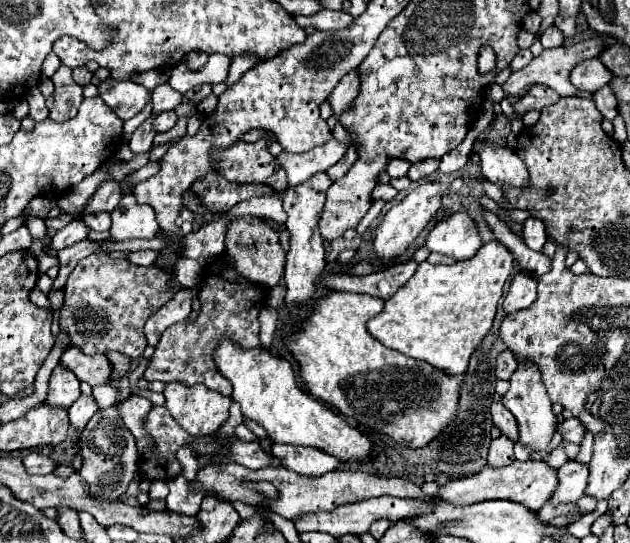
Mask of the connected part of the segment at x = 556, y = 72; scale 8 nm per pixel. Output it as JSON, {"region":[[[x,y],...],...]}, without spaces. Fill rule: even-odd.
{"region":[[[595,37],[595,39],[585,39],[585,41],[579,41],[579,43],[573,43],[573,45],[563,45],[563,47],[555,47],[555,49],[545,49],[539,57],[535,57],[527,67],[523,67],[521,71],[515,71],[501,87],[503,87],[503,91],[507,93],[507,95],[521,95],[527,87],[531,87],[531,85],[535,85],[535,83],[541,83],[541,85],[547,85],[547,87],[551,87],[551,89],[555,89],[561,97],[569,97],[574,96],[575,87],[570,82],[569,76],[571,73],[571,69],[577,65],[577,63],[581,63],[581,61],[585,61],[585,59],[593,59],[593,57],[599,57],[599,53],[603,51],[603,47],[605,45],[609,45],[609,43],[613,43],[613,39],[599,39],[599,37]]]}

